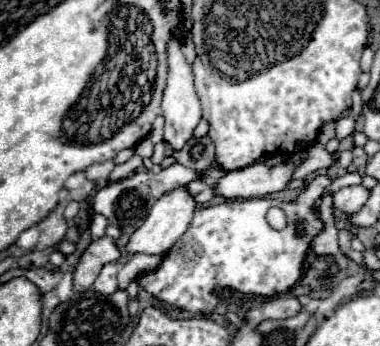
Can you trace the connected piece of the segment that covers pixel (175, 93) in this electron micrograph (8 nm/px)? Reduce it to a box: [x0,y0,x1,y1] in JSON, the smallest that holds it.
[161,37,201,151]

